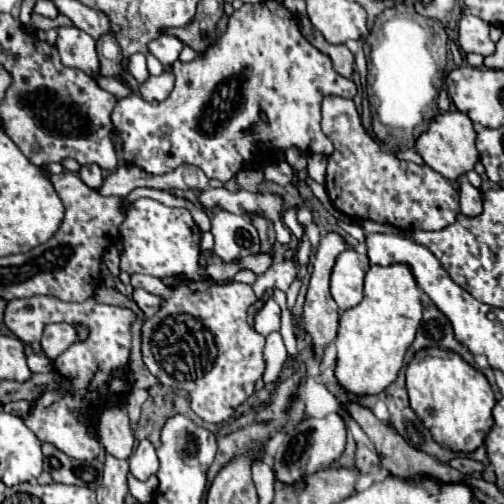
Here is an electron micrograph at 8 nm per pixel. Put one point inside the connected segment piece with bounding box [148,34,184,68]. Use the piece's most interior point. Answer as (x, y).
(167, 52)

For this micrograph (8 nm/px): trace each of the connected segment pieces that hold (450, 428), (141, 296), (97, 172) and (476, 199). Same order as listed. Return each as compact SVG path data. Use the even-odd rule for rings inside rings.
M430 347L430 356L418 354L406 368L406 388L410 408L418 414L432 438L450 452L470 454L484 444L484 438L494 424L494 392L486 376L474 366L466 364L458 354L445 348Z
M134 290L134 300L146 316L154 316L158 312L158 308L162 306L162 298L158 298L146 290Z
M84 164L80 166L78 174L90 188L98 188L102 184L102 170L98 164Z
M462 182L460 186L460 212L468 218L474 218L482 212L482 194L470 182Z

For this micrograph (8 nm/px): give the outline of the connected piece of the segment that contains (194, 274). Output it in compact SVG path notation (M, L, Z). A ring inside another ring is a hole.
M138 198L126 220L118 228L122 240L120 270L128 274L148 274L160 280L184 276L188 280L206 278L206 270L200 268L200 238L202 232L192 220L186 208L168 208L152 198Z

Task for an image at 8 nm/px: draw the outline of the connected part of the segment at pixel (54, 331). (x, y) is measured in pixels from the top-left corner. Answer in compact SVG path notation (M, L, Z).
M48 324L44 330L44 336L40 340L42 352L54 360L58 354L62 354L72 342L84 340L88 336L88 330L84 326L70 326L70 324Z

